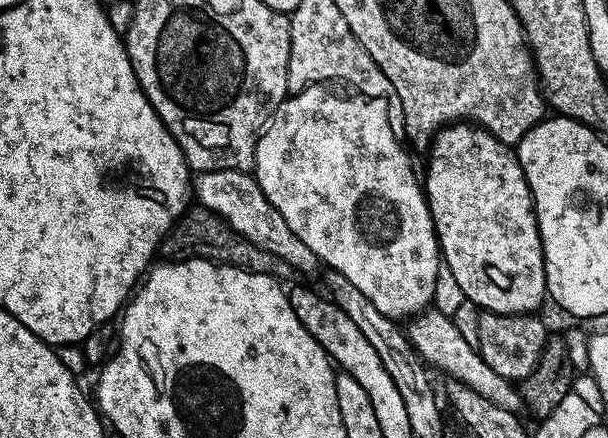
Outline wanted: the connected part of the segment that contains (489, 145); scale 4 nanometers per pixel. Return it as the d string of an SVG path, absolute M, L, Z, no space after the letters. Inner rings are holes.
M471 122L449 123L430 144L428 172L422 175L424 197L432 214L436 239L440 243L443 266L452 274L463 298L480 308L503 315L526 315L539 312L548 295L544 268L544 250L536 207L532 204L530 185L515 150L498 141L483 127Z

